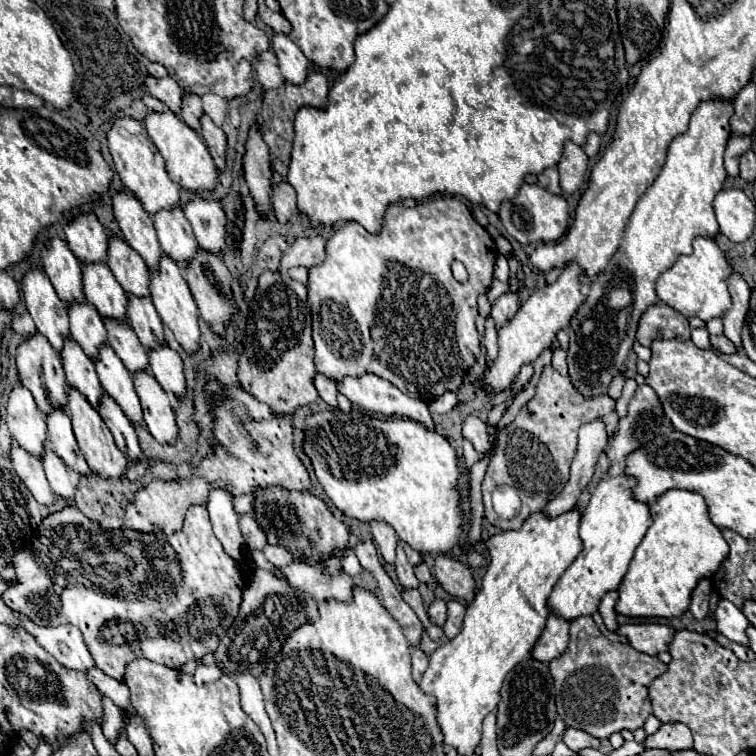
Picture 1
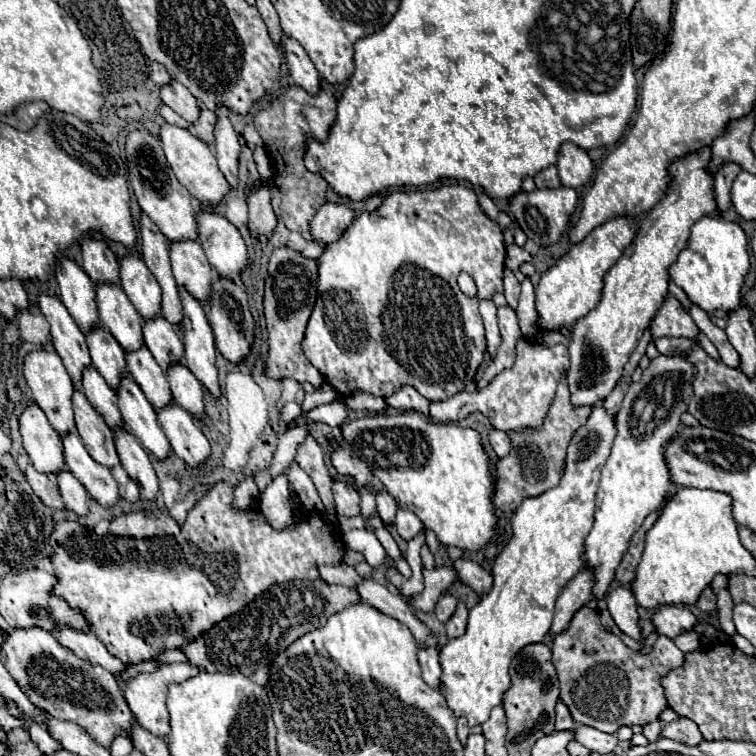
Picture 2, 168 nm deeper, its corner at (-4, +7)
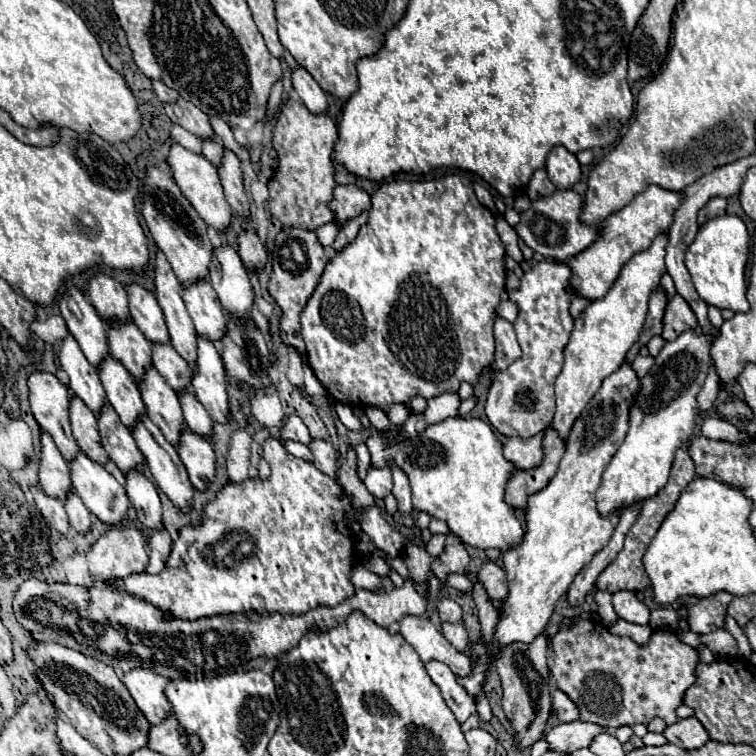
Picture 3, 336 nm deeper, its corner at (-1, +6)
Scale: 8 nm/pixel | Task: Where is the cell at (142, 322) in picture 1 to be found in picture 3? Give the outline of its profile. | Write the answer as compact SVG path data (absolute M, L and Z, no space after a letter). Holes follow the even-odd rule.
M152 343L152 365L176 393L190 387L190 365L170 343Z

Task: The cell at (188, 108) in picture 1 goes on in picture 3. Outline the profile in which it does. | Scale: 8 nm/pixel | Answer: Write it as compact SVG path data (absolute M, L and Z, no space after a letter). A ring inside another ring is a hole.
M206 137L202 139L202 155L212 163L212 165L218 165L218 161L222 159L222 141L220 139L214 139L214 137Z

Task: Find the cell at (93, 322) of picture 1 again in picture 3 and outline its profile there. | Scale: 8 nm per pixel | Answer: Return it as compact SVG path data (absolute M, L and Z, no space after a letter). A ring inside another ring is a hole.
M106 357L98 365L98 375L104 385L106 399L120 415L120 421L126 427L134 427L146 409L142 405L138 385L128 369L118 359Z

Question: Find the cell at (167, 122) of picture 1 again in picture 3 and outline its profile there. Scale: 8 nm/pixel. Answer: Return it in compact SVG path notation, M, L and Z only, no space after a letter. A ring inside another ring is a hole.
M172 143L170 147L170 153L168 153L168 165L172 169L172 175L174 175L174 181L178 183L180 191L184 193L184 197L192 203L192 207L198 211L198 215L214 229L218 231L226 231L228 225L230 225L230 217L232 217L232 211L230 211L230 205L224 197L224 189L220 185L220 179L218 179L218 171L216 167L204 157L204 155L198 155L198 153L192 153L188 149L184 149L180 143Z

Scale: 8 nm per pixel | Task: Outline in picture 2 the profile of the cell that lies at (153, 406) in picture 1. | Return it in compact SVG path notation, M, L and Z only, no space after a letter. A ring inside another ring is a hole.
M177 404L165 406L157 412L157 416L173 452L191 468L205 464L211 454L211 446L195 418Z

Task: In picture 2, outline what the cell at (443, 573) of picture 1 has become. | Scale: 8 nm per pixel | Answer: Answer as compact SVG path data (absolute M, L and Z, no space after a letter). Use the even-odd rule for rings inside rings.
M459 558L459 560L455 560L453 566L457 568L461 582L465 582L467 586L471 586L479 596L483 596L485 592L489 592L489 588L493 586L491 572L487 572L485 568L481 568L477 562Z

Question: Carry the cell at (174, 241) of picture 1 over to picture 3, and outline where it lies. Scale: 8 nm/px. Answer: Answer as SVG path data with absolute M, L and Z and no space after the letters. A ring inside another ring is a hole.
M208 279L182 285L182 301L194 321L198 335L218 341L226 333L226 313Z

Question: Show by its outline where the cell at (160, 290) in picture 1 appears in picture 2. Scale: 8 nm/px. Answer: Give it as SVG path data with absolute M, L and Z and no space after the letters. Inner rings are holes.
M185 290L179 292L183 300L183 344L185 344L185 366L197 376L201 386L215 398L221 398L219 374L215 366L217 348L213 330L207 322L203 306L191 298Z

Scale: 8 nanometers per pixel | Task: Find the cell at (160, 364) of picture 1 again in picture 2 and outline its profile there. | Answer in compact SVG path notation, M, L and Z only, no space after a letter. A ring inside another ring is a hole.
M175 364L167 370L167 378L171 384L173 400L177 406L187 410L193 418L203 420L205 418L205 402L203 402L203 388L199 380L185 368L183 364Z

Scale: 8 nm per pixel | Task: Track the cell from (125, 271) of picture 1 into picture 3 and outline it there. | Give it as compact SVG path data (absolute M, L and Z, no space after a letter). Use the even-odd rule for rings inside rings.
M138 283L126 285L126 293L130 301L130 317L146 339L154 343L168 343L170 337L156 295Z

